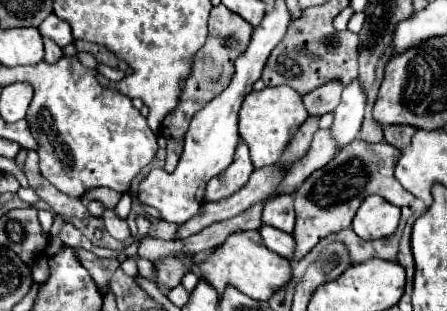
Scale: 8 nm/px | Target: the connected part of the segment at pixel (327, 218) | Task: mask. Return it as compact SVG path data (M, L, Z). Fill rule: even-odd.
M356 138L350 142L350 146L338 150L338 154L330 160L330 164L322 166L306 182L300 186L300 190L294 194L294 206L296 206L296 254L294 260L304 258L316 244L318 240L346 230L352 224L352 218L358 210L358 206L364 202L366 196L378 194L386 198L394 206L410 206L414 196L398 184L394 178L394 166L398 160L400 150L390 146L388 142L378 142L378 144L368 144Z

